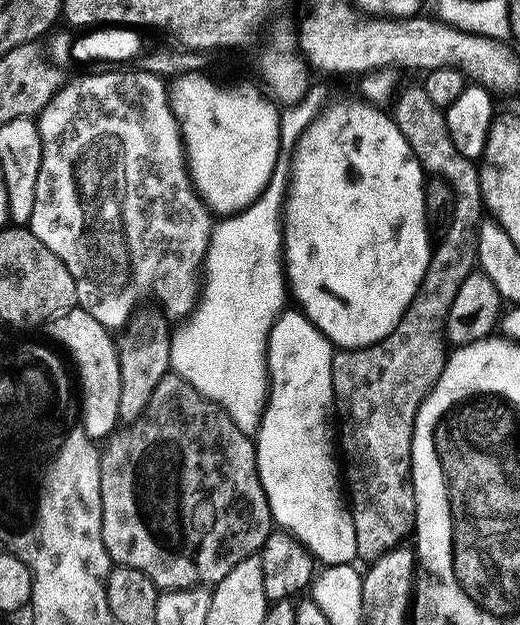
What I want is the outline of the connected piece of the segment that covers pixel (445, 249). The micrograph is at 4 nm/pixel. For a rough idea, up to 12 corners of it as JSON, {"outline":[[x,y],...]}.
{"outline":[[422,85],[394,99],[453,220],[401,320],[336,349],[331,383],[357,555],[415,524],[415,421],[477,266],[479,167]]}

